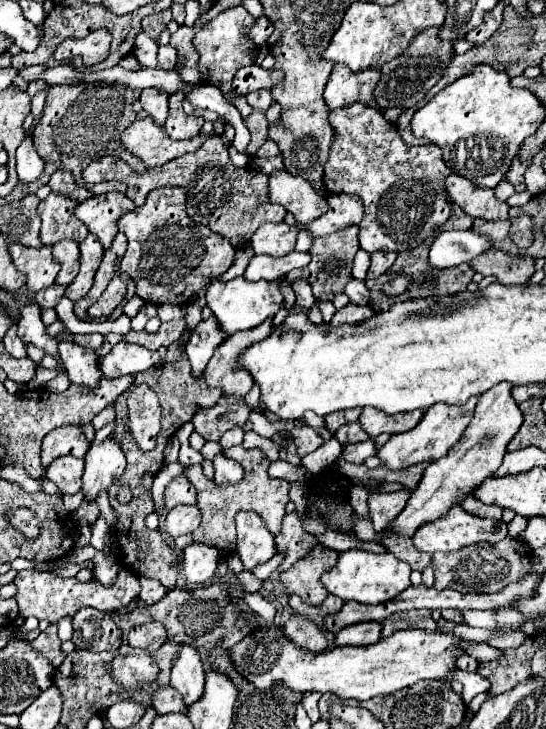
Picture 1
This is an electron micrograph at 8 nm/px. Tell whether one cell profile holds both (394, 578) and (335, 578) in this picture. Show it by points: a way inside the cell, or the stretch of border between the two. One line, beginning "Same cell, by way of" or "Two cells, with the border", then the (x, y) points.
Same cell, by way of (365, 577)

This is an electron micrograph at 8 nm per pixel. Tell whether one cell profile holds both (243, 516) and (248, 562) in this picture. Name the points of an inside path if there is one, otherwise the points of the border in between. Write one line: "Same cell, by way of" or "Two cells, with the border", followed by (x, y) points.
Same cell, by way of (248, 539)

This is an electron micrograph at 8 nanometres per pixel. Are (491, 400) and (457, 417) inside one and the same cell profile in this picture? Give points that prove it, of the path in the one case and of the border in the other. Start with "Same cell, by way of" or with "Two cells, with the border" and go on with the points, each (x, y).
Two cells, with the border (429, 462), (445, 457), (448, 451), (462, 438), (464, 429), (470, 424), (472, 417), (475, 415), (479, 396)

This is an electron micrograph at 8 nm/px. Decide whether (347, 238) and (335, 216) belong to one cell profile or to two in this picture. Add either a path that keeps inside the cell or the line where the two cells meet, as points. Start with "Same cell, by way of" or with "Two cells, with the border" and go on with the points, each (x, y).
Two cells, with the border (315, 238), (323, 237), (329, 235), (330, 233), (341, 231), (342, 229), (349, 227), (350, 225), (359, 224)

